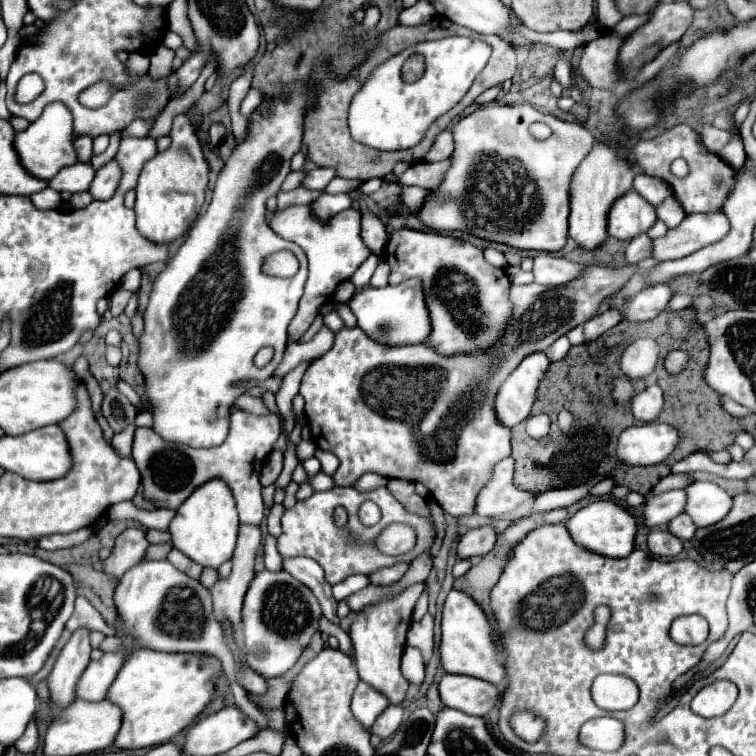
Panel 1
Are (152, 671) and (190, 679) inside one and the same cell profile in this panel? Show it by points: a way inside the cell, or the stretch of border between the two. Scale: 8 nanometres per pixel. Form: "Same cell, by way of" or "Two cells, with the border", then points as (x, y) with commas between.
Same cell, by way of (173, 682)

